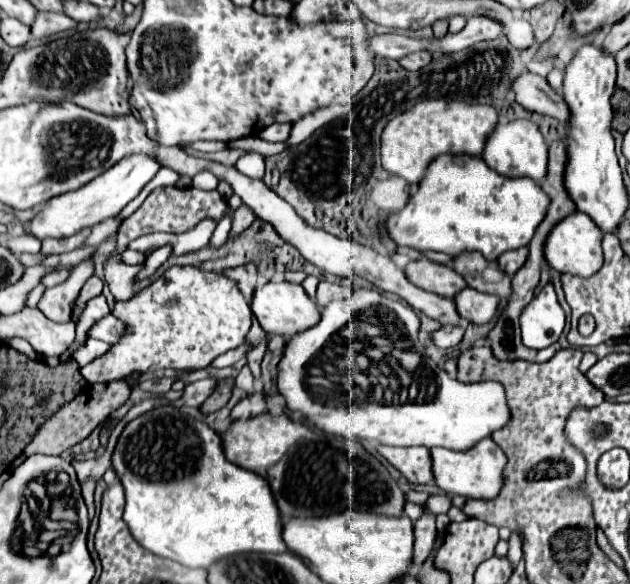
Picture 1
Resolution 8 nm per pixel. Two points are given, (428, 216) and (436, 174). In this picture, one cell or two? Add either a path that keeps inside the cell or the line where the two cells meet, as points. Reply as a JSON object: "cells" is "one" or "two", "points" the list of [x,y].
{"cells":"one","points":[[427,196]]}

